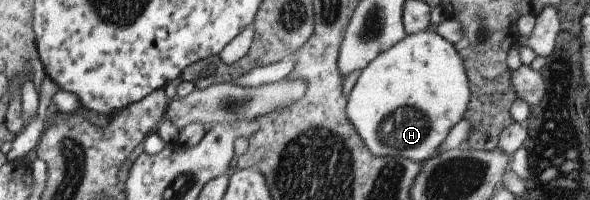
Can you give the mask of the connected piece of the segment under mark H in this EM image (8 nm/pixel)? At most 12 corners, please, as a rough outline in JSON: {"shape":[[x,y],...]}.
{"shape":[[431,27],[363,68],[346,113],[373,156],[421,163],[471,89]]}

